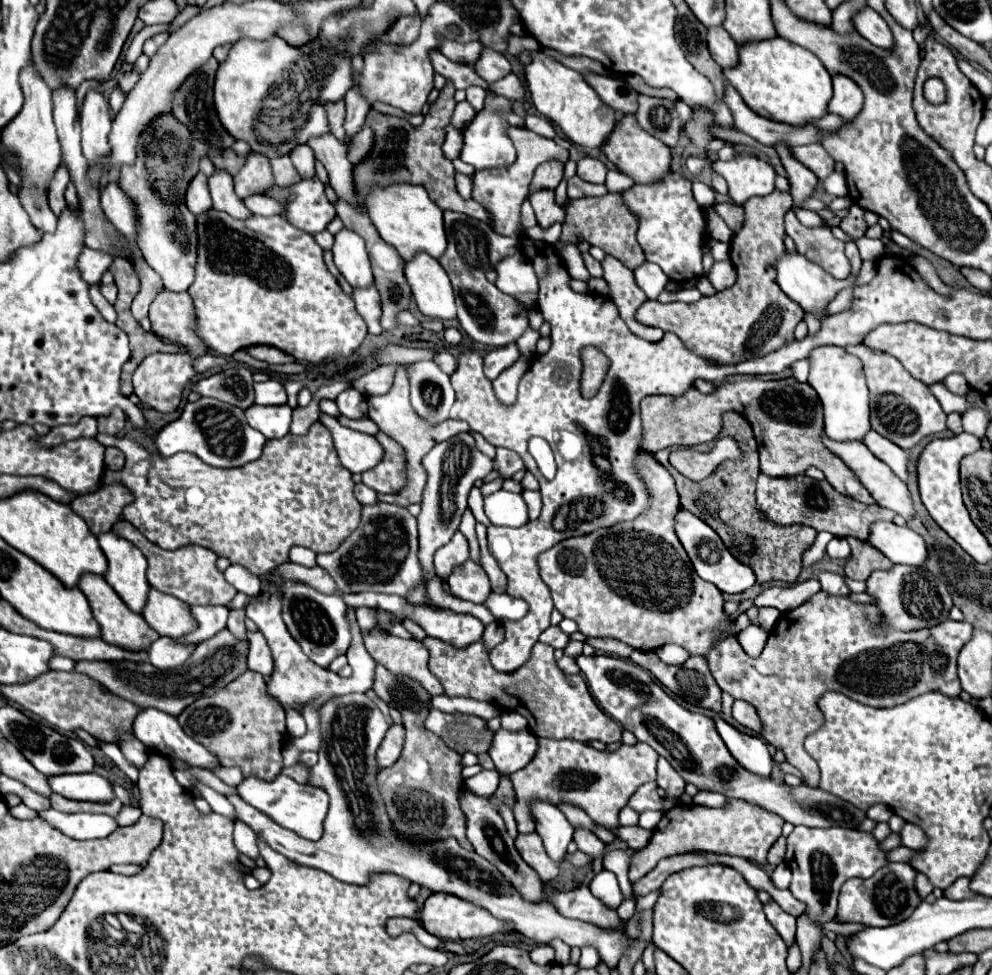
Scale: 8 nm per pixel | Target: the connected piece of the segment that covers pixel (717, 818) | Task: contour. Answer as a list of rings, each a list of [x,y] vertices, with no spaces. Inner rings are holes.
[[[727,798],[727,804],[721,808],[707,808],[707,806],[697,806],[697,804],[675,806],[663,814],[649,846],[633,856],[631,868],[629,868],[629,880],[633,882],[641,878],[665,856],[683,854],[683,852],[691,852],[697,848],[715,852],[715,854],[741,856],[741,858],[747,858],[763,866],[767,864],[769,848],[781,836],[783,822],[785,820],[777,816],[775,812],[769,812],[765,808],[759,808],[757,804],[737,800],[737,798]]]

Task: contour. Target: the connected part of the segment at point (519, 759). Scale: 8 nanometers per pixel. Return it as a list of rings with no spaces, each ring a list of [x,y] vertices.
[[[497,730],[493,734],[493,742],[487,754],[495,762],[499,774],[513,774],[531,760],[535,748],[537,748],[537,738],[529,730],[525,732]]]

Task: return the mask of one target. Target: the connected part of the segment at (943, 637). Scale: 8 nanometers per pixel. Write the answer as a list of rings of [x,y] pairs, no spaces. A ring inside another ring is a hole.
[[[645,454],[637,460],[637,468],[647,488],[651,490],[651,510],[641,514],[637,520],[621,522],[611,528],[599,528],[585,536],[567,538],[539,556],[539,572],[551,590],[555,608],[565,618],[577,622],[581,634],[611,636],[637,650],[657,650],[663,644],[677,644],[683,646],[691,656],[703,656],[723,692],[729,692],[733,698],[747,700],[757,708],[765,726],[763,738],[771,746],[785,752],[787,762],[803,774],[805,784],[811,788],[819,786],[819,768],[817,762],[805,752],[803,742],[825,722],[825,716],[817,706],[825,692],[835,690],[861,704],[879,708],[903,704],[925,692],[941,692],[951,698],[961,694],[957,656],[973,636],[973,626],[969,622],[945,620],[937,628],[917,632],[881,630],[881,626],[873,626],[871,630],[865,624],[865,620],[869,620],[873,614],[869,604],[853,604],[845,596],[827,596],[823,592],[817,592],[799,608],[785,612],[785,620],[781,618],[775,624],[769,636],[769,644],[759,658],[747,656],[737,640],[737,634],[727,634],[731,620],[723,610],[723,594],[717,586],[697,576],[687,552],[675,536],[673,516],[679,508],[679,496],[673,476],[659,462]]]

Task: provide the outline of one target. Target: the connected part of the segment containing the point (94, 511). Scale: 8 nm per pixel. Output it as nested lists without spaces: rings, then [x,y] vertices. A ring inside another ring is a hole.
[[[119,484],[105,486],[93,494],[79,496],[71,502],[73,512],[77,512],[89,526],[89,530],[99,536],[111,530],[111,526],[121,518],[121,510],[133,498],[129,490],[121,488]]]

